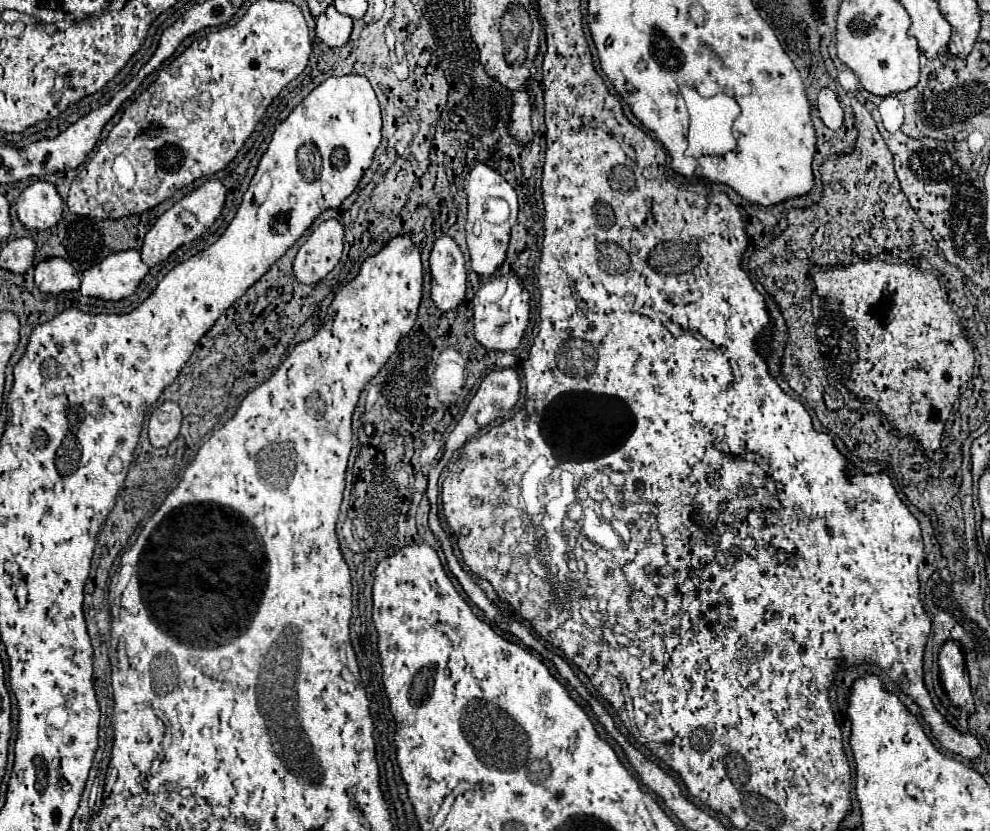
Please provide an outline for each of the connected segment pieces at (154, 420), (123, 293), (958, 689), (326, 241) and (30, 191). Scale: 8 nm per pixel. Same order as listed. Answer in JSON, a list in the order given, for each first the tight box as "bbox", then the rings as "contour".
[{"bbox":[148,401,182,447],"contour":[[[166,401],[166,403],[158,405],[150,413],[150,421],[148,421],[150,443],[154,447],[170,445],[178,437],[180,421],[182,421],[182,413],[180,413],[180,407],[176,403]]]},{"bbox":[80,249,148,301],"contour":[[[136,249],[118,251],[82,273],[80,293],[106,301],[120,301],[134,293],[146,273],[148,265],[140,259]]]},{"bbox":[938,641,974,713],"contour":[[[946,641],[938,655],[940,665],[940,679],[942,685],[958,709],[964,709],[968,713],[974,713],[974,697],[970,691],[970,679],[964,665],[962,647],[958,641]]]},{"bbox":[294,219,344,285],"contour":[[[338,219],[322,221],[308,241],[298,249],[294,259],[294,275],[298,281],[312,285],[324,279],[340,261],[344,245],[344,227]]]},{"bbox":[18,181,62,229],"contour":[[[34,181],[18,197],[18,219],[26,229],[50,229],[62,217],[62,197],[48,181]]]}]

